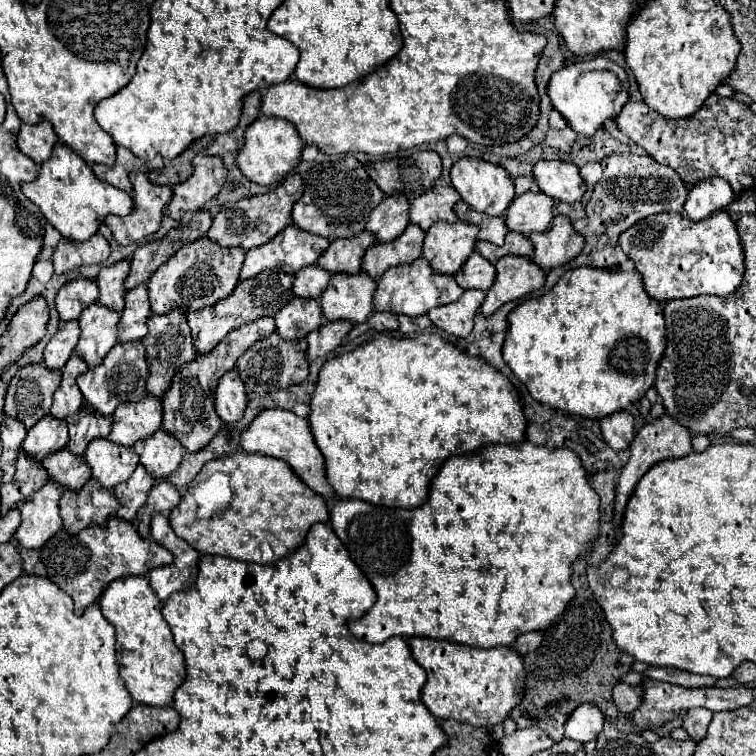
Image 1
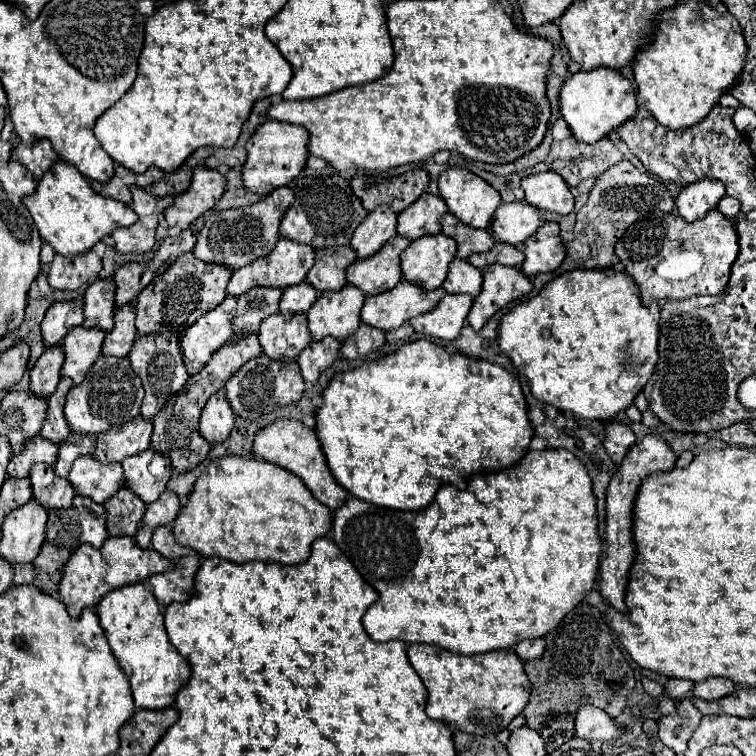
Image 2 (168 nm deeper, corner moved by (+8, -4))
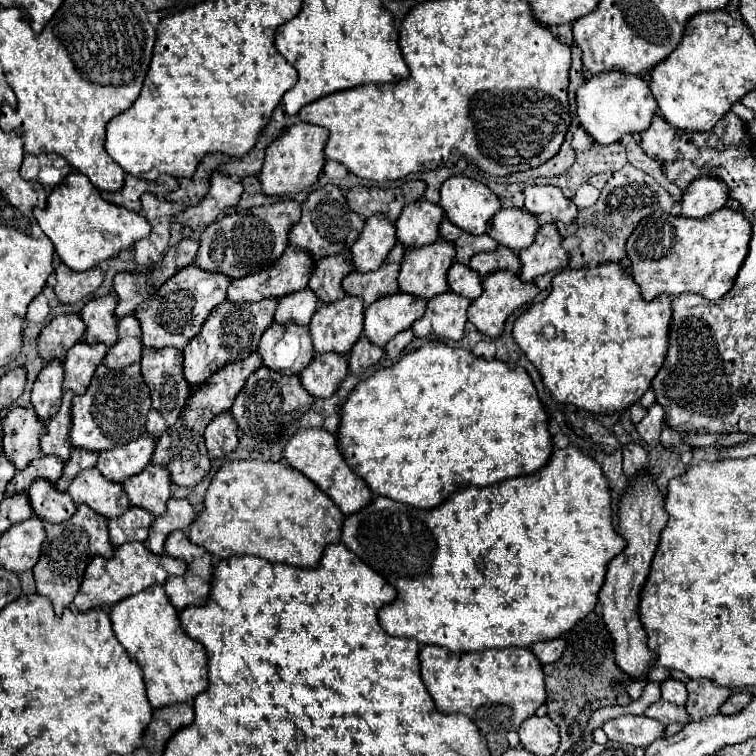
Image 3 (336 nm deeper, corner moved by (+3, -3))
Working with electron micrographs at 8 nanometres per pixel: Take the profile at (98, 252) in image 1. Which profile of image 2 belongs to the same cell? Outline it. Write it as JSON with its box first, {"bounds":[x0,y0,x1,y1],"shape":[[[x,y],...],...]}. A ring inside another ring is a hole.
{"bounds":[48,251,102,291],"shape":[[[86,251],[84,255],[76,255],[76,257],[56,255],[50,265],[48,283],[52,289],[76,291],[84,283],[98,279],[100,269],[102,269],[102,261],[94,251]]]}

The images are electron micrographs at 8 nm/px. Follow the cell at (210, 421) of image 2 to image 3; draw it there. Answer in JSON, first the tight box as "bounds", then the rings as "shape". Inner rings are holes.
{"bounds":[205,412,239,460],"shape":[[[231,412],[217,414],[217,418],[213,418],[213,422],[209,422],[205,430],[205,442],[207,442],[209,456],[215,460],[215,458],[221,458],[233,452],[239,442],[237,432],[239,432],[239,426],[235,418],[231,416]]]}

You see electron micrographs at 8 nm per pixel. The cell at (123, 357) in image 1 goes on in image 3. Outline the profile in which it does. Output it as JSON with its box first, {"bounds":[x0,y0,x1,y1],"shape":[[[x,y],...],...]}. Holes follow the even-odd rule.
{"bounds":[69,362,151,450],"shape":[[[101,362],[93,374],[89,390],[73,398],[69,440],[73,446],[85,450],[107,450],[117,444],[125,444],[145,432],[145,418],[149,408],[151,396],[147,384],[143,382],[139,362],[121,370],[109,370]]]}

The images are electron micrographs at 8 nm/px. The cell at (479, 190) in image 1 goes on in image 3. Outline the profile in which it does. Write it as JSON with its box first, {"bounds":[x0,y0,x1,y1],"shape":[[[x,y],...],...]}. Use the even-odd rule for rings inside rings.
{"bounds":[441,176,501,234],"shape":[[[451,176],[441,184],[441,202],[447,220],[471,234],[485,234],[489,220],[501,210],[497,194],[467,176]]]}

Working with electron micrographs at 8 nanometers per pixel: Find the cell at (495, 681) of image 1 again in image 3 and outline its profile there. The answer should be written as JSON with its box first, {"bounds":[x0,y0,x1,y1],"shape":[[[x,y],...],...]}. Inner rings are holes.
{"bounds":[419,646,545,732],"shape":[[[423,646],[419,652],[421,678],[439,712],[469,716],[479,732],[509,732],[535,714],[545,702],[541,662],[529,648],[501,648],[455,654],[441,646]]]}

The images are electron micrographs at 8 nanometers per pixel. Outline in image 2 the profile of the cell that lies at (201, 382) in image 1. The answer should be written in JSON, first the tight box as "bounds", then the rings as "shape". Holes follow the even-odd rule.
{"bounds":[152,335,260,473],"shape":[[[250,335],[234,345],[224,345],[220,351],[216,351],[216,355],[212,355],[212,359],[206,363],[206,367],[192,375],[188,379],[188,383],[184,385],[182,391],[178,391],[168,405],[152,419],[154,423],[154,433],[152,433],[152,449],[156,453],[162,453],[166,457],[170,457],[172,461],[172,469],[176,473],[188,473],[194,467],[198,467],[210,453],[210,443],[204,441],[198,433],[198,419],[200,413],[206,405],[206,401],[210,399],[210,395],[214,395],[216,391],[220,391],[224,387],[224,383],[250,359],[258,357],[260,351],[260,343],[256,339],[256,335]]]}

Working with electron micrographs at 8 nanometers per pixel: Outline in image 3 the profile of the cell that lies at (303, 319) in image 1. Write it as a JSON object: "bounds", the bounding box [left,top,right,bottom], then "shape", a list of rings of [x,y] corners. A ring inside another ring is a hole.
{"bounds":[257,322,315,374],"shape":[[[277,322],[261,336],[257,352],[263,364],[279,374],[299,374],[315,354],[307,326]]]}

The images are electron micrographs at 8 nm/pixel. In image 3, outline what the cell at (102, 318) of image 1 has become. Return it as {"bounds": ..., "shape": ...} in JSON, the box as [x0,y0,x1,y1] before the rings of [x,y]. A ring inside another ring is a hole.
{"bounds":[63,342,107,394],"shape":[[[77,342],[69,348],[65,358],[65,380],[63,390],[73,390],[75,394],[83,394],[91,382],[91,376],[99,362],[103,360],[107,346],[93,346],[87,342]]]}

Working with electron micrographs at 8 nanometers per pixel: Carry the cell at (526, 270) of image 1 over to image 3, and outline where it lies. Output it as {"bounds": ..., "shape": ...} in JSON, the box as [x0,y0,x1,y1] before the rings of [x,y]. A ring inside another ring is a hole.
{"bounds":[469,270,539,338],"shape":[[[497,270],[493,274],[489,274],[483,280],[483,294],[471,302],[469,306],[469,322],[473,322],[477,326],[477,330],[489,338],[497,338],[503,332],[503,324],[507,320],[507,316],[527,304],[529,300],[533,300],[539,294],[539,288],[535,284],[527,284],[523,282],[517,274],[513,272],[505,272],[505,270]]]}

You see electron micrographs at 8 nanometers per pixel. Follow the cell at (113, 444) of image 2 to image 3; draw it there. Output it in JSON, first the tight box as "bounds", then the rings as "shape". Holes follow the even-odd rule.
{"bounds":[97,434,155,482],"shape":[[[141,434],[141,438],[115,446],[113,450],[101,450],[97,470],[115,482],[123,482],[125,478],[139,474],[149,462],[153,454],[155,438],[151,434]]]}

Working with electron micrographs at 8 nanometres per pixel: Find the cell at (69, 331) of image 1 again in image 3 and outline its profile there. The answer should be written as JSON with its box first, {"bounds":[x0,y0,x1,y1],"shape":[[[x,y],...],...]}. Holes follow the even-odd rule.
{"bounds":[31,360,63,420],"shape":[[[57,360],[47,362],[39,372],[31,392],[31,406],[35,408],[39,420],[47,420],[59,410],[63,394],[61,382],[63,382],[63,362]]]}

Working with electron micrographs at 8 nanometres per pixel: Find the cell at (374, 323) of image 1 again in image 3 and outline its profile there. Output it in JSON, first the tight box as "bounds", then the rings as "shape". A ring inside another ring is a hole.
{"bounds":[349,336,385,374],"shape":[[[361,336],[355,342],[355,346],[351,348],[351,354],[349,354],[349,370],[353,374],[361,374],[369,366],[377,364],[383,356],[385,356],[385,350],[381,346],[373,344],[373,342],[369,342],[369,338]]]}

